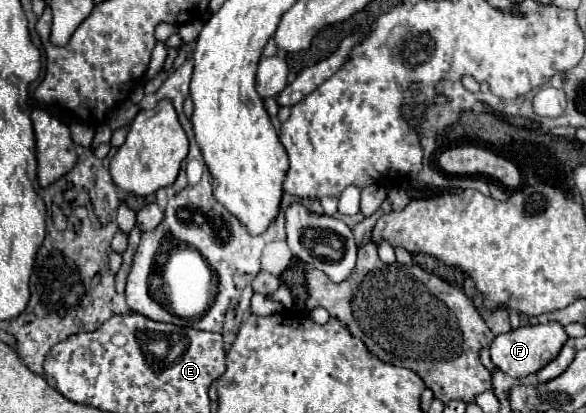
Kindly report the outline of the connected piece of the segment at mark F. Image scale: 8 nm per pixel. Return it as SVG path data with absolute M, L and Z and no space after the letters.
M548 321L548 323L540 323L540 325L522 325L518 329L498 335L492 341L492 345L490 345L492 363L496 369L502 369L510 377L522 379L532 373L538 373L546 363L550 363L558 355L558 351L566 343L566 339L568 339L568 335L558 321Z

